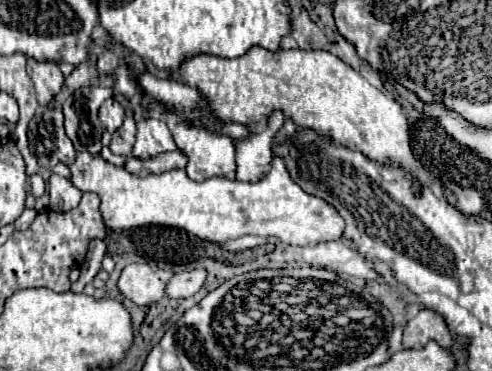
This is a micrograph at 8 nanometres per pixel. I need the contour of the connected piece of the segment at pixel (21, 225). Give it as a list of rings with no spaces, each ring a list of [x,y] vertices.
[[[24,209],[24,211],[20,213],[20,217],[14,221],[14,227],[16,227],[16,229],[26,229],[37,214],[35,209]]]

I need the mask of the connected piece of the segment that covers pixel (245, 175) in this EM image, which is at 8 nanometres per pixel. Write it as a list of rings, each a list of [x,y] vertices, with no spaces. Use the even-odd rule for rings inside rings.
[[[274,111],[266,129],[254,133],[252,137],[240,141],[236,145],[236,179],[246,183],[258,183],[268,175],[272,161],[272,137],[284,125],[284,115]]]

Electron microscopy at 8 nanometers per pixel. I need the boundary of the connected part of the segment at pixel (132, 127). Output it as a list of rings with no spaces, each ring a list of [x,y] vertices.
[[[126,117],[122,127],[112,133],[112,143],[110,143],[112,153],[130,157],[132,147],[134,147],[134,137],[136,137],[136,123],[132,117]]]

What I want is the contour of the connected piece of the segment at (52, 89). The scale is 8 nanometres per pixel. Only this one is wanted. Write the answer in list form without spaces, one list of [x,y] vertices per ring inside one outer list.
[[[28,59],[26,69],[28,69],[30,79],[34,81],[38,103],[46,107],[52,101],[52,97],[62,89],[64,75],[60,67],[56,63],[38,63],[34,59]]]

